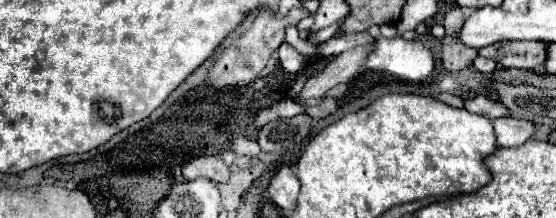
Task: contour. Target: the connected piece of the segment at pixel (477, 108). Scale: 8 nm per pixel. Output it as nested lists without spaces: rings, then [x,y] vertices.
[[[478,95],[478,97],[474,97],[474,99],[466,99],[466,101],[464,101],[464,109],[468,109],[470,113],[484,115],[484,117],[488,117],[488,119],[498,119],[498,117],[510,115],[502,103],[492,101],[492,99],[488,99],[488,97],[482,97],[482,95]]]

